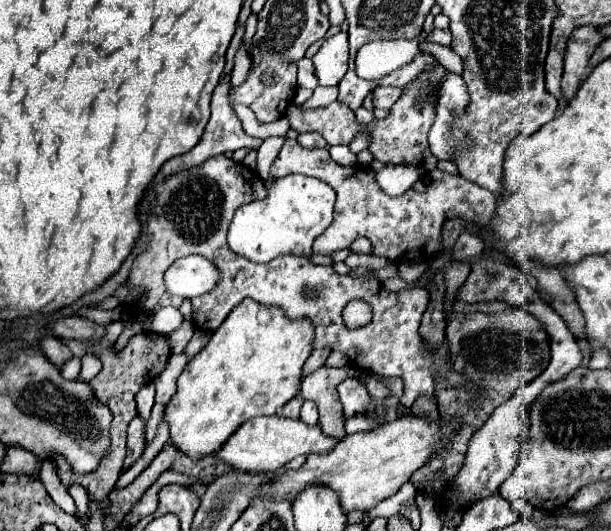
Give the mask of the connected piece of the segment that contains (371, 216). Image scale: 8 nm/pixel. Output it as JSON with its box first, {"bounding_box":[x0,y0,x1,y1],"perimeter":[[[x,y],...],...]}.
{"bounding_box":[271,140,495,262],"perimeter":[[[287,140],[279,156],[271,166],[271,178],[283,178],[289,174],[315,176],[327,182],[337,192],[331,226],[313,242],[315,254],[331,254],[341,248],[349,248],[359,236],[369,238],[371,254],[385,256],[393,262],[429,262],[435,252],[441,250],[441,226],[449,218],[465,216],[475,224],[487,224],[491,212],[495,212],[495,196],[487,188],[481,188],[459,174],[447,174],[438,168],[427,174],[427,190],[423,194],[407,190],[403,196],[391,198],[375,184],[375,172],[371,168],[341,166],[325,148],[307,150],[297,140]]]}

